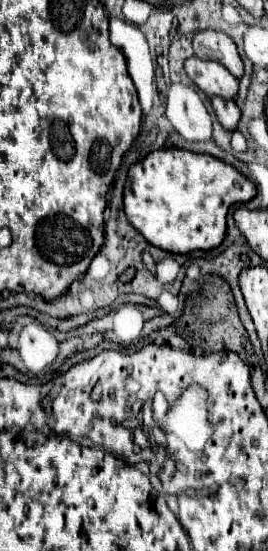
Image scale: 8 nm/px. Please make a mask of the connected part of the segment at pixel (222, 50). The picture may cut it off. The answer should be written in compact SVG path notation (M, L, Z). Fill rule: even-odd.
M200 31L194 35L194 55L204 61L218 61L222 63L234 77L240 77L244 73L242 59L238 55L236 43L220 33L220 31Z

